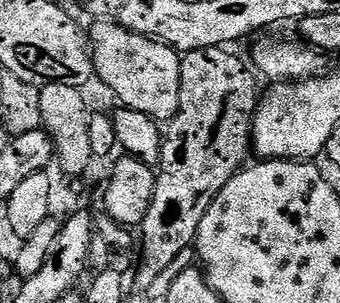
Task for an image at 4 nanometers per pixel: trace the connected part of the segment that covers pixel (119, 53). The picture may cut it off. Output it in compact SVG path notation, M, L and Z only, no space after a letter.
M95 22L92 23L92 28L89 28L89 39L91 41L91 55L95 58L95 70L98 79L103 79L103 84L108 88L109 91L115 92L115 96L120 105L125 108L131 108L134 111L141 111L145 115L149 115L158 122L170 122L174 120L175 115L179 112L179 103L181 102L181 56L180 53L176 52L174 48L170 48L168 44L162 44L160 40L156 40L150 36L142 36L136 32L130 32L129 29L121 27L119 24L109 24L106 22Z

